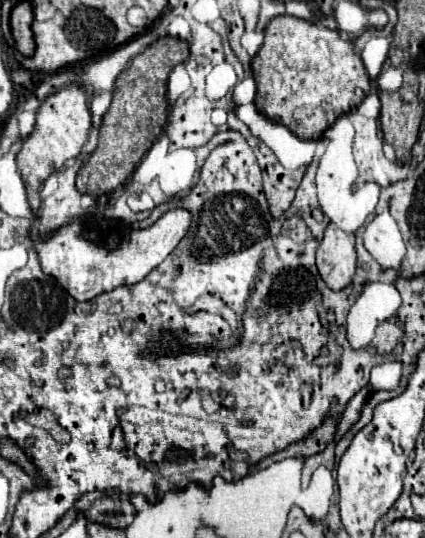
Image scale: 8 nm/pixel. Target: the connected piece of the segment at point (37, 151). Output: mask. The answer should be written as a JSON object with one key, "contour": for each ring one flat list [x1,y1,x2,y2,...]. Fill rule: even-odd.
{"contour":[[70,85,66,89,60,89,58,93,50,95,40,105,34,131,30,137,24,139,24,145,20,153,16,155,16,163,22,173,32,211,38,211,40,207,38,191,40,191,42,181,50,175,50,169,58,171,68,159,74,159,80,155,90,127,92,123,90,123,90,111,88,111,88,93,80,85]]}

